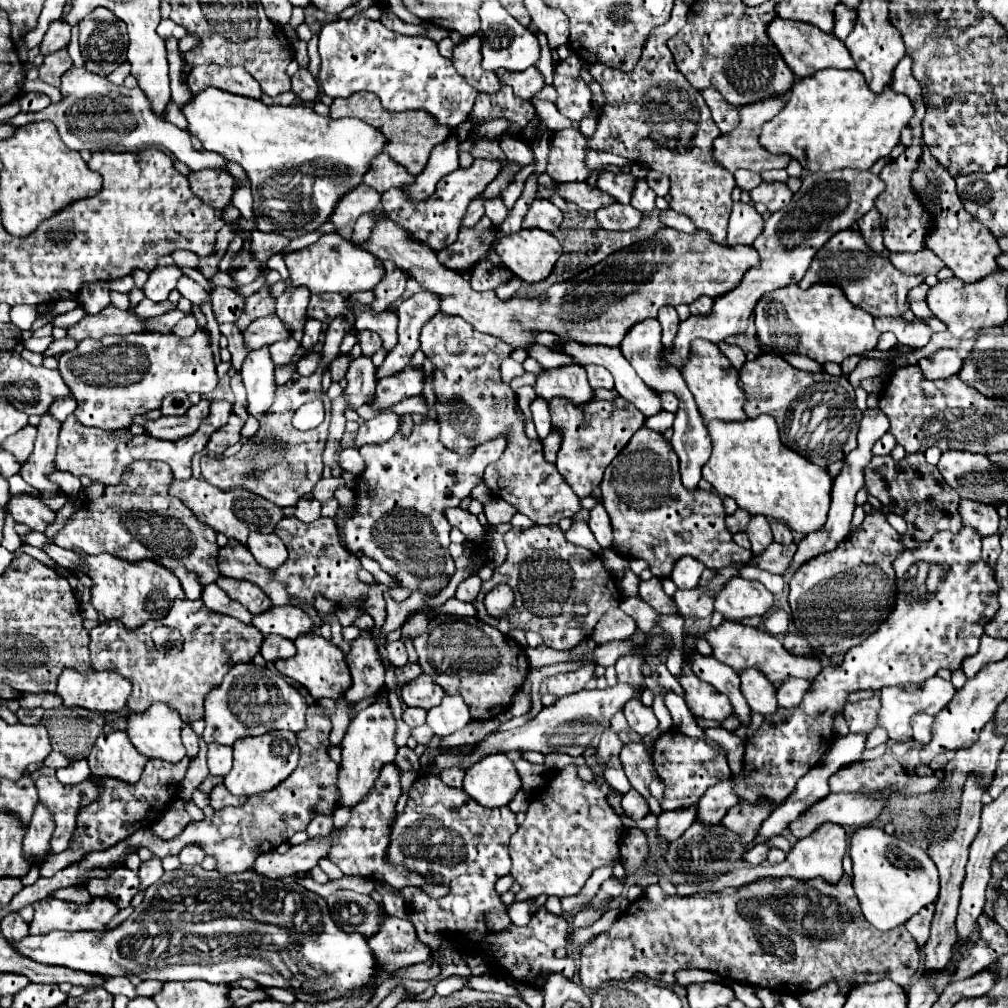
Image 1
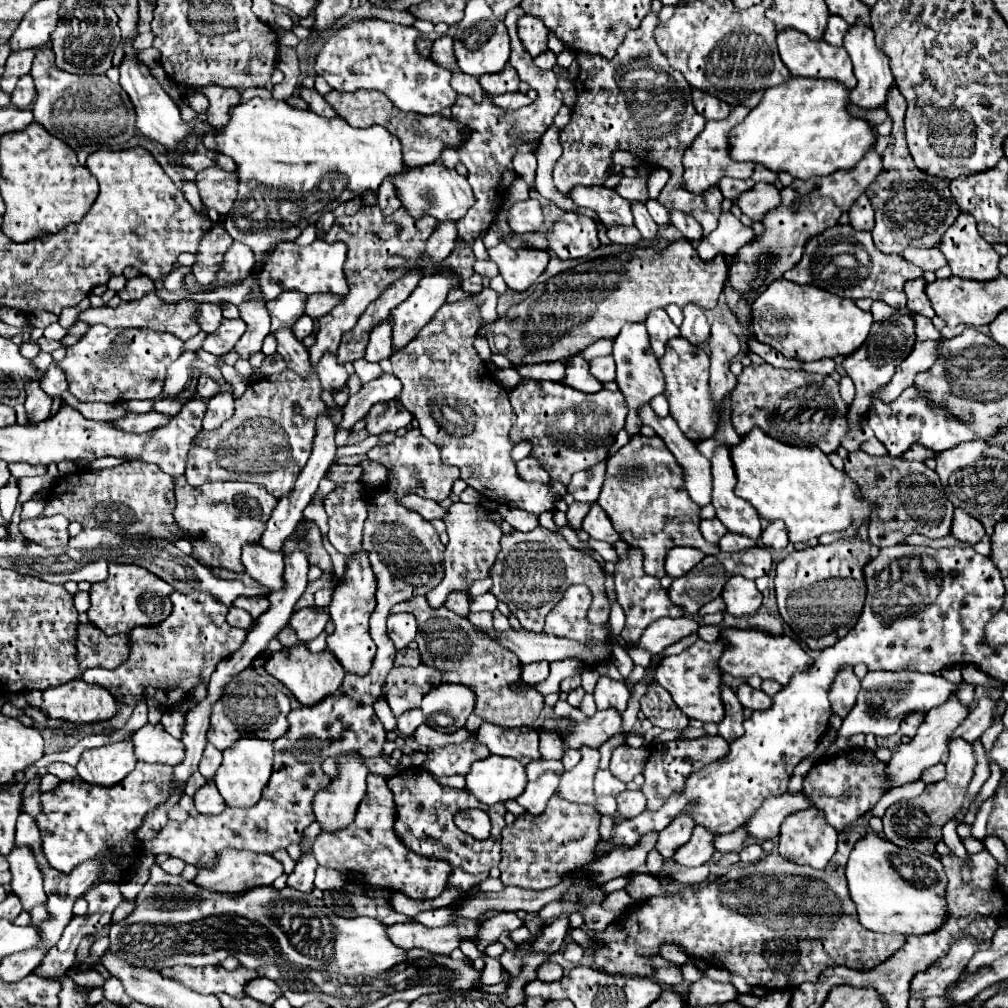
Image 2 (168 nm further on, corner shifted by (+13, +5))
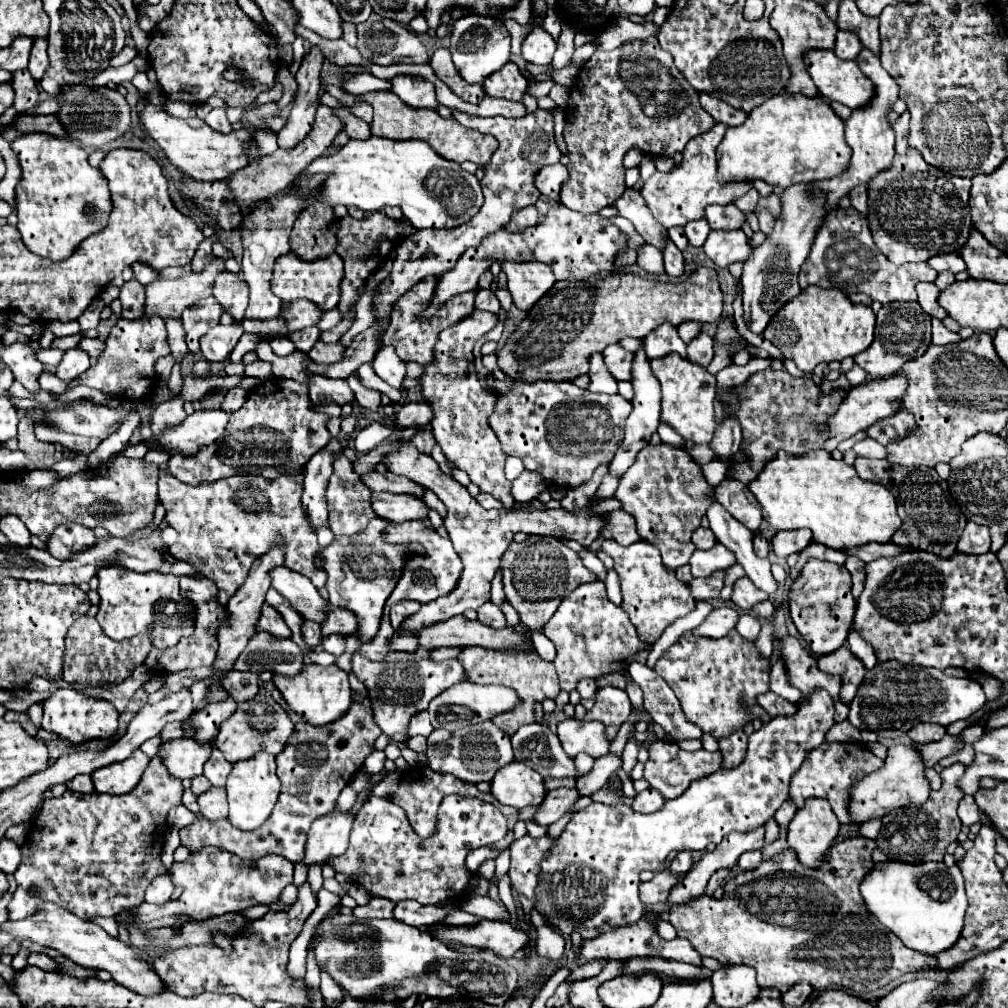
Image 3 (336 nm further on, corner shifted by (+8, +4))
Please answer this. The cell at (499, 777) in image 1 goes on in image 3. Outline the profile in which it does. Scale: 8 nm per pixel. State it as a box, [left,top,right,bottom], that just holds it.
[492,761,546,809]

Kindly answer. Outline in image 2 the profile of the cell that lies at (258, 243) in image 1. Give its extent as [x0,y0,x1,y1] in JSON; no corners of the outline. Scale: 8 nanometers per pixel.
[209,242,255,286]

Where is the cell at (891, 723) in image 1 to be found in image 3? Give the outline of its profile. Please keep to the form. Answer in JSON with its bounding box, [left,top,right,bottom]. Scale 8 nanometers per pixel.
[848,659,986,739]

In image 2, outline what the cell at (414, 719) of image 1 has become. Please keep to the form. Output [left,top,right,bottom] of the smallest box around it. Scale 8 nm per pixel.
[397,710,425,736]

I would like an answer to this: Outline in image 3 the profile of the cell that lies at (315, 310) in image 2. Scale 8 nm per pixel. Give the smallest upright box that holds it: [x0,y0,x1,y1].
[280,301,320,331]

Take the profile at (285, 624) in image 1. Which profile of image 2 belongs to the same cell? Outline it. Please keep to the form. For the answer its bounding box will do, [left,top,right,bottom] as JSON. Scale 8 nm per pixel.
[289,608,329,642]

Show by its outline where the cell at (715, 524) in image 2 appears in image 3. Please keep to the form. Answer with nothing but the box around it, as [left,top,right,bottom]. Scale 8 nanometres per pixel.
[692,527,716,549]

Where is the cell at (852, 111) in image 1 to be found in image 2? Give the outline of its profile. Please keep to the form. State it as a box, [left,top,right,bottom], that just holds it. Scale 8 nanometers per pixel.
[731,76,875,178]

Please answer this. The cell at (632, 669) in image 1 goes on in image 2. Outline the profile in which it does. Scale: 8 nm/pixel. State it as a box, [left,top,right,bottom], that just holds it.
[593,676,629,712]

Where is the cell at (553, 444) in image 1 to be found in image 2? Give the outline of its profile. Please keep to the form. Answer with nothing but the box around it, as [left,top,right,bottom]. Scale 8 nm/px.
[517,456,549,480]

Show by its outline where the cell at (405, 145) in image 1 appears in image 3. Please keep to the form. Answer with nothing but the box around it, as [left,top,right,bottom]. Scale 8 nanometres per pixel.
[324,85,498,167]

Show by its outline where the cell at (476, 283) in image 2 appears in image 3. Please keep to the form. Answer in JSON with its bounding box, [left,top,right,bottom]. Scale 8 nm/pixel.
[476,289,500,315]

